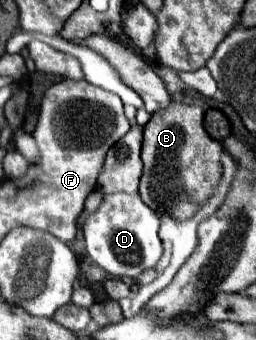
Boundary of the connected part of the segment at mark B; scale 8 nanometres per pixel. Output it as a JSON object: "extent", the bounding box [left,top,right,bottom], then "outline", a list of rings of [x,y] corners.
{"extent":[140,103,222,219],"outline":[[[172,103],[166,109],[156,111],[148,121],[148,125],[144,127],[144,141],[142,141],[144,173],[140,179],[140,197],[156,213],[170,213],[176,219],[192,217],[198,205],[214,193],[220,181],[220,175],[222,175],[220,153],[222,153],[222,145],[214,141],[204,129],[204,109],[200,105]]]}

